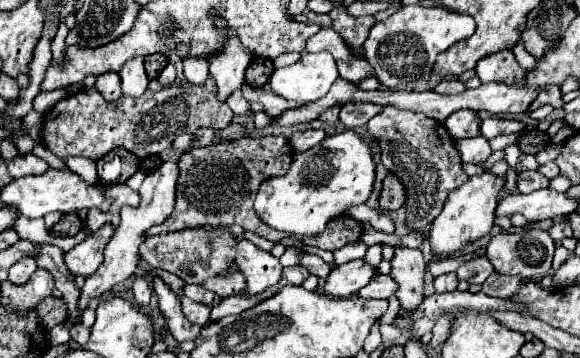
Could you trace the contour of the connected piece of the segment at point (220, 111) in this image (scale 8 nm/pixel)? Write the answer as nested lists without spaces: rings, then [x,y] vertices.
[[[207,76],[203,86],[187,82],[181,86],[165,86],[161,90],[147,88],[139,98],[121,96],[115,102],[107,102],[95,88],[85,88],[61,100],[43,116],[43,144],[63,160],[69,156],[99,160],[117,146],[139,158],[147,158],[171,148],[173,140],[181,134],[193,134],[205,126],[225,128],[231,122],[233,112],[227,102],[217,100],[215,88],[215,80]]]

